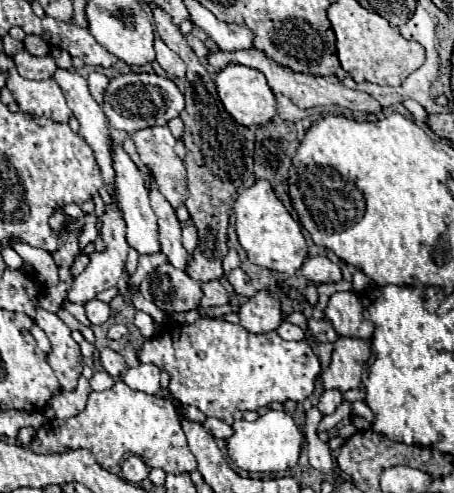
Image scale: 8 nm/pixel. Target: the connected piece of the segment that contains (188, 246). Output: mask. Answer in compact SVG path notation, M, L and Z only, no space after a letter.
M193 222L183 224L183 246L185 246L185 250L189 252L189 256L191 256L193 248L197 246L197 228L195 228Z

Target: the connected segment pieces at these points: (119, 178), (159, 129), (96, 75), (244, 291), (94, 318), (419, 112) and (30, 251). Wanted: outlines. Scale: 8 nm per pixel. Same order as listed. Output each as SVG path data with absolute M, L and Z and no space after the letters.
M113 144L113 146L115 146L115 182L117 182L119 204L121 204L125 222L127 222L127 242L139 254L157 254L161 250L161 244L157 238L157 218L149 204L149 188L145 186L145 180L139 174L137 166L125 154L123 146L119 146L119 144Z
M153 126L133 132L133 142L141 156L141 162L149 168L159 192L169 200L173 208L181 206L187 192L185 166L177 158L173 146L175 138L167 126Z
M91 72L89 76L87 76L87 82L89 82L89 92L91 92L91 96L95 98L95 102L103 102L103 94L105 94L105 88L107 88L107 84L109 84L109 78L105 76L105 74L101 74L101 72Z
M241 268L231 270L231 274L227 276L227 280L231 282L231 286L235 288L237 294L241 294L241 296L253 296L255 294L255 288L251 284L251 278Z
M93 298L85 304L85 314L91 320L91 324L105 324L111 316L111 308L109 308L109 304Z
M405 100L405 102L403 102L403 106L413 114L413 118L415 118L417 122L425 122L425 120L427 120L425 108L423 108L421 104L417 104L415 100Z
M11 238L11 248L25 260L31 264L35 276L45 282L47 286L57 286L59 284L59 276L57 276L57 264L53 260L53 256L47 250L41 248L33 248L25 242L21 242L19 238Z

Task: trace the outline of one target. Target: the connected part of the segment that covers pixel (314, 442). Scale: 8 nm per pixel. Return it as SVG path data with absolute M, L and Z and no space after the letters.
M317 408L307 410L307 442L309 442L309 464L329 476L333 476L333 460L331 460L331 450L327 448L325 442L319 440L317 436L317 424L321 422L321 414Z

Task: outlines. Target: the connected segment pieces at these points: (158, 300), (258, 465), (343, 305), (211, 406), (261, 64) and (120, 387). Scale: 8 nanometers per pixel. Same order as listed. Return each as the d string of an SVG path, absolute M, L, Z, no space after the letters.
M169 262L155 268L143 282L141 294L167 314L197 310L203 298L201 284Z
M269 410L255 422L233 422L233 430L235 434L227 440L227 452L233 462L247 472L283 472L287 468L293 468L299 460L303 434L291 414L283 410Z
M335 292L325 308L325 316L341 336L371 340L375 332L373 322L363 316L363 306L355 292Z
M201 318L193 324L169 324L161 336L155 336L143 344L139 352L139 362L151 362L161 370L171 374L169 390L181 404L189 404L199 408L205 416L215 416L229 424L229 414L233 410L257 410L267 406L269 402L285 402L295 400L303 402L313 390L315 380L321 374L323 366L315 350L305 342L287 342L279 338L277 332L267 334L249 334L239 324L229 324L221 320Z
M251 46L247 50L233 50L233 52L215 50L215 52L209 52L207 54L207 60L217 70L223 68L223 66L227 66L227 64L243 64L243 66L249 66L249 68L255 68L255 70L263 72L265 78L267 78L267 82L269 82L269 86L271 86L271 90L275 94L287 96L299 108L315 108L315 106L325 106L325 104L337 104L337 106L343 106L343 108L349 108L349 110L365 110L365 112L379 112L381 110L379 102L375 98L371 98L369 94L351 90L351 88L343 86L339 80L337 82L331 82L325 76L313 76L313 74L295 72L295 70L291 70L287 66L281 66L281 64L273 62L263 50L257 50L255 46Z
M115 382L115 386L105 392L91 392L87 408L77 416L45 422L31 444L35 454L63 454L79 448L89 450L95 456L95 462L113 474L119 474L121 464L129 454L141 456L149 468L163 468L167 474L197 470L195 456L189 452L173 404L165 398L131 390L123 382Z

